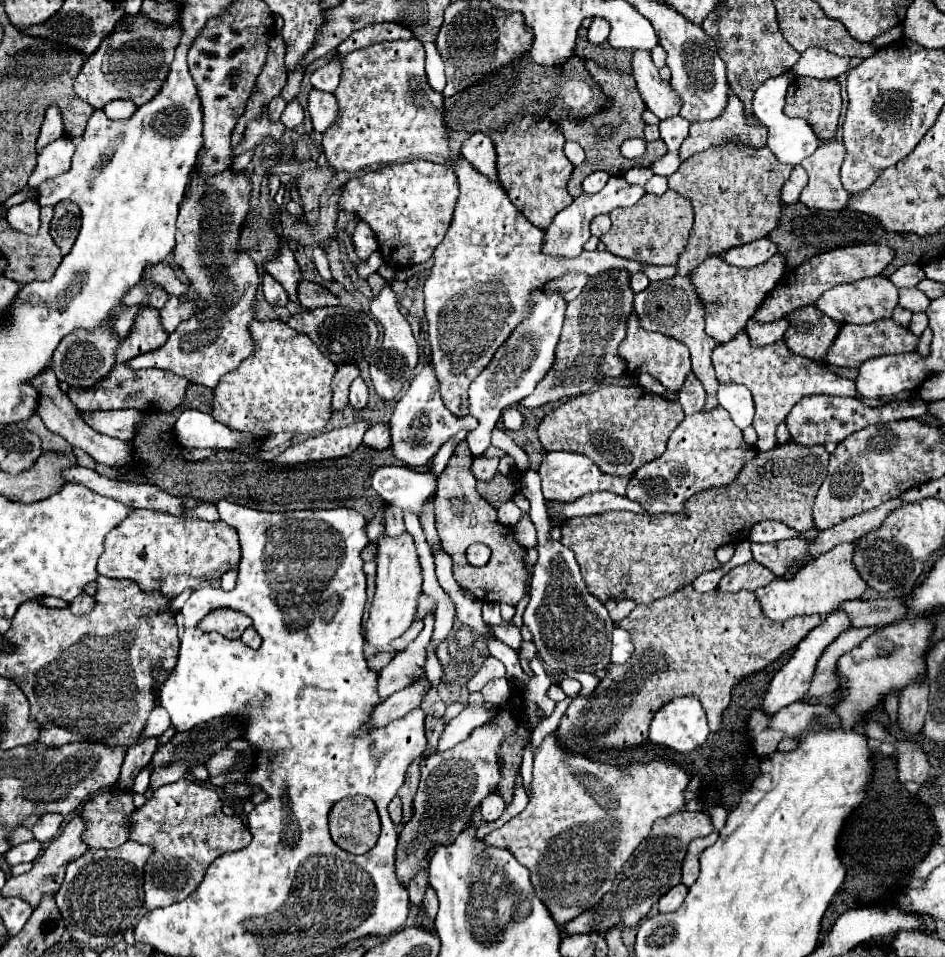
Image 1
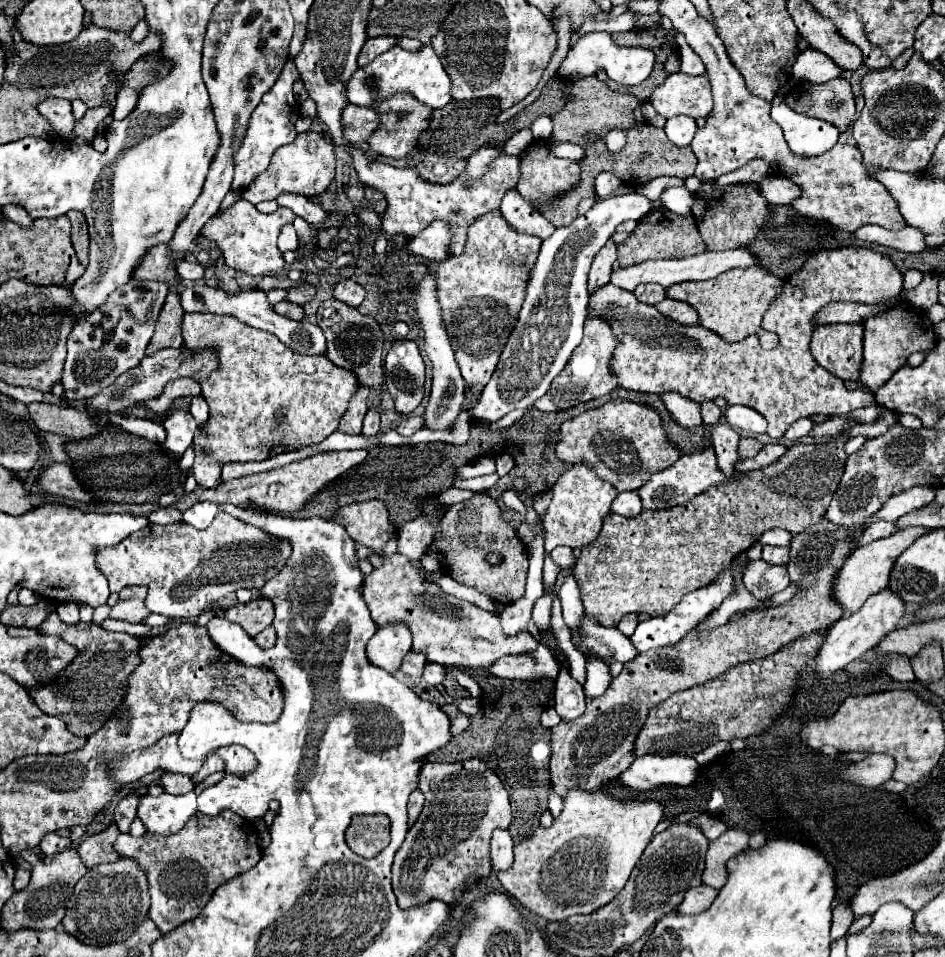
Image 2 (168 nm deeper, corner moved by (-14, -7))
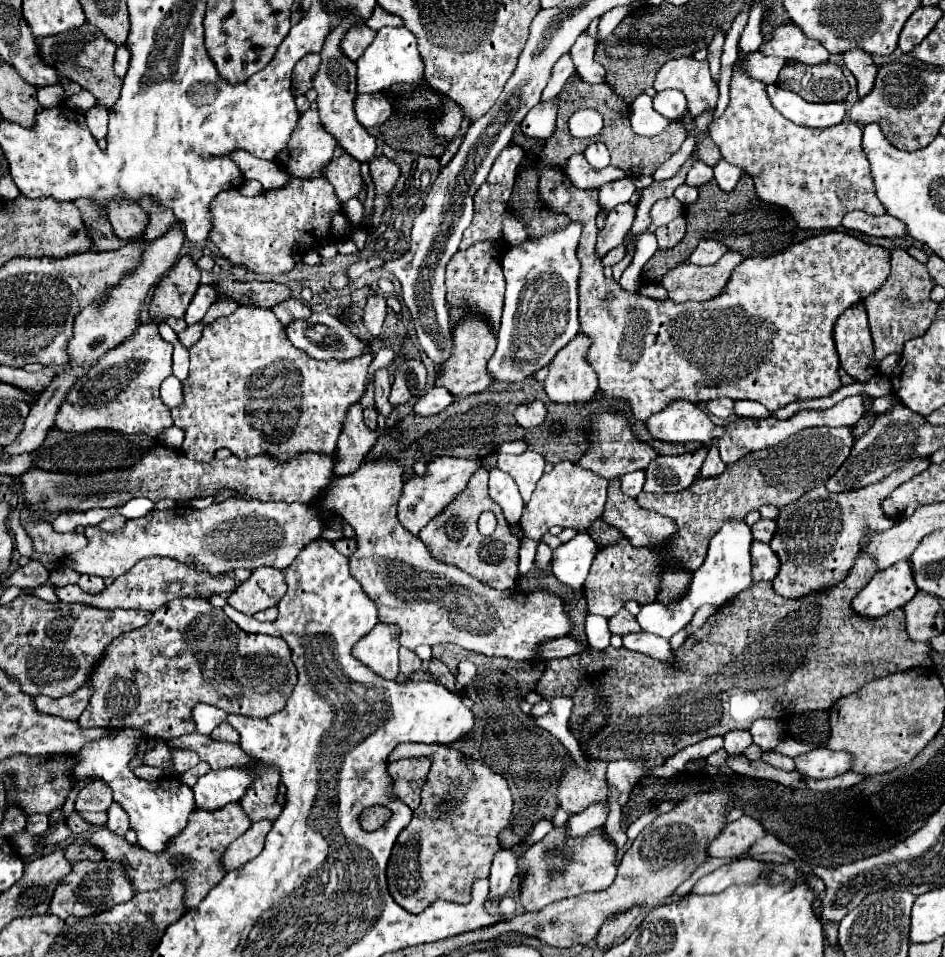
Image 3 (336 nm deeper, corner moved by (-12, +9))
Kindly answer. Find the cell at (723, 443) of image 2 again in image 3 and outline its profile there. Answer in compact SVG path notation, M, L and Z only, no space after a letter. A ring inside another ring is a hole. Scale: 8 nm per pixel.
M711 446L711 448L709 448L709 454L707 454L705 462L703 462L701 474L703 474L705 478L709 478L709 476L721 474L721 470L725 470L725 464L723 464L723 460L719 458L719 448L717 448L717 446Z

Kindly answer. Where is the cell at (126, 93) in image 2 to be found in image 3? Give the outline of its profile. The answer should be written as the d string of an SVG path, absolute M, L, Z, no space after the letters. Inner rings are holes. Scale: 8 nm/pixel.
M121 44L119 48L117 48L117 54L115 54L115 74L119 76L119 78L125 78L125 74L127 74L127 68L129 68L129 48L127 48L127 44Z

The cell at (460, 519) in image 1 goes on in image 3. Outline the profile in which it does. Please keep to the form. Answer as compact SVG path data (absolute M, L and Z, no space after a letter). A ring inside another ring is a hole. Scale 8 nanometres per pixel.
M479 468L475 476L469 480L467 488L461 494L457 494L453 502L419 532L419 538L425 542L433 558L437 558L439 562L451 564L495 590L513 590L517 586L519 576L517 566L521 540L509 530L509 522L503 518L501 508L489 498L487 480L489 472L485 468ZM483 510L493 510L497 516L497 530L489 538L481 536L477 530L477 518Z

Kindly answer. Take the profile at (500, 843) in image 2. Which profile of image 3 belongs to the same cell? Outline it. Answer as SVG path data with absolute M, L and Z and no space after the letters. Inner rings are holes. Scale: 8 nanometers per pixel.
M499 846L493 858L491 866L491 876L489 876L489 898L501 898L511 890L513 878L517 876L517 866L515 866L515 854L507 846Z

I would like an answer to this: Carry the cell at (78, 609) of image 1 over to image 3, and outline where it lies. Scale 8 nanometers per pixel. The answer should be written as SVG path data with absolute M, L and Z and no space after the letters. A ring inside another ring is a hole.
M83 574L77 584L81 586L83 592L89 592L89 594L99 594L105 588L103 578L99 578L99 576L87 576L87 574Z

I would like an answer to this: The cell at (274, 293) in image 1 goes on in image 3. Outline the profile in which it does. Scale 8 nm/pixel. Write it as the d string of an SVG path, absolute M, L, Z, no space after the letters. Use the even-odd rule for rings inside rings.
M289 298L285 302L279 302L271 308L271 312L283 322L283 324L289 324L289 320L305 320L311 316L311 310L309 306L305 306L301 300L295 300L295 298Z

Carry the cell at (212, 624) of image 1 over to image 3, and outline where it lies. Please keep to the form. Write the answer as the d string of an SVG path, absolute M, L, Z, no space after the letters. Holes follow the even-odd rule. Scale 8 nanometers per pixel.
M257 568L257 572L251 572L251 578L247 582L239 584L239 588L229 594L227 602L243 614L257 614L261 610L277 606L283 594L285 580L281 570Z

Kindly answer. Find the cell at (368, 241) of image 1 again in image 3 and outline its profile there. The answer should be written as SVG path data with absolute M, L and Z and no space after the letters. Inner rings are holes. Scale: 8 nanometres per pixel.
M349 154L333 160L333 164L329 168L329 176L325 176L325 178L333 184L339 204L345 204L351 198L357 198L363 188L359 162L355 158L351 158Z

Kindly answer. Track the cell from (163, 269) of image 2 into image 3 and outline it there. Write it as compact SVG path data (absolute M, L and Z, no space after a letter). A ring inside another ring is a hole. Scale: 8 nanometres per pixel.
M111 204L109 222L117 238L127 242L141 242L143 232L149 224L149 216L137 204Z

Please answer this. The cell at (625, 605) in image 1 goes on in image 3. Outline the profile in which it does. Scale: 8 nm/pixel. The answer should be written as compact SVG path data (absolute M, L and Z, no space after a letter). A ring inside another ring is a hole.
M621 608L613 618L609 618L609 628L613 634L625 634L625 632L639 632L639 624L635 616L631 616L625 608Z

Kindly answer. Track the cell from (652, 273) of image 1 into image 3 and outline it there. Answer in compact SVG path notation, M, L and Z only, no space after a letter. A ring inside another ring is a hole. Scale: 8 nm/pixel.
M725 252L721 260L713 266L697 266L691 262L683 262L663 276L661 286L667 290L669 298L675 302L705 302L719 296L735 266L745 260L739 252Z

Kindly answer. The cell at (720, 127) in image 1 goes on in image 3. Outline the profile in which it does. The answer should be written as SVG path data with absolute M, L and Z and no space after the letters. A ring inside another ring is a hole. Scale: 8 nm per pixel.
M737 60L731 66L729 92L731 92L729 106L721 118L711 122L709 136L719 146L723 160L745 168L745 172L753 178L755 192L761 200L793 212L799 228L817 228L817 230L839 228L843 216L851 210L863 210L873 216L883 216L887 212L875 194L869 162L865 160L865 154L861 150L861 136L863 136L861 126L857 126L855 122L841 122L829 128L805 128L793 124L773 108L767 96L767 86L761 80L749 78L741 60Z

